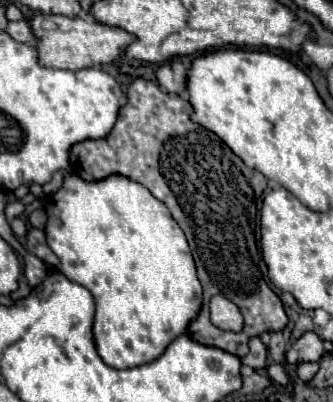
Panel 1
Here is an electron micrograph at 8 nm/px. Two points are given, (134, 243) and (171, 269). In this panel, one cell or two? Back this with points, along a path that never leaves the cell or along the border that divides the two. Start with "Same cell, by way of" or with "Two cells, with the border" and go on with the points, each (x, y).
Same cell, by way of (149, 261)

